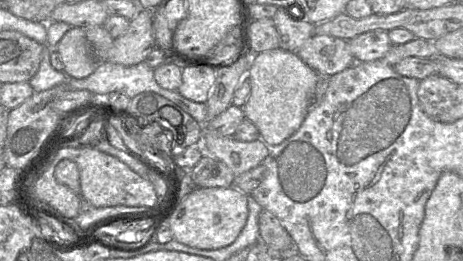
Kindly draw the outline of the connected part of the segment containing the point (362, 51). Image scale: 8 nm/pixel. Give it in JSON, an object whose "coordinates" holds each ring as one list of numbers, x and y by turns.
{"coordinates":[[374,30,347,40,349,50,357,62,378,61,383,58,392,43,388,31]]}

